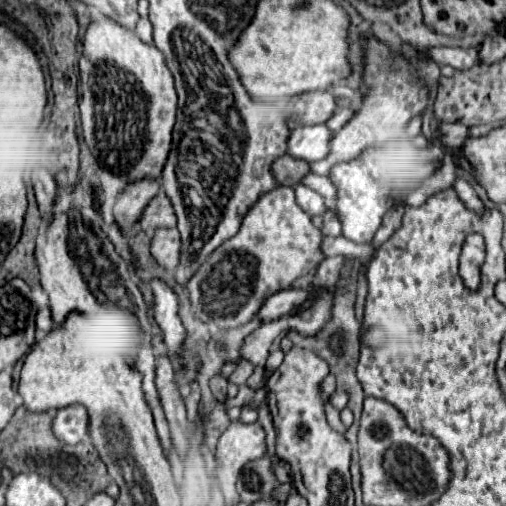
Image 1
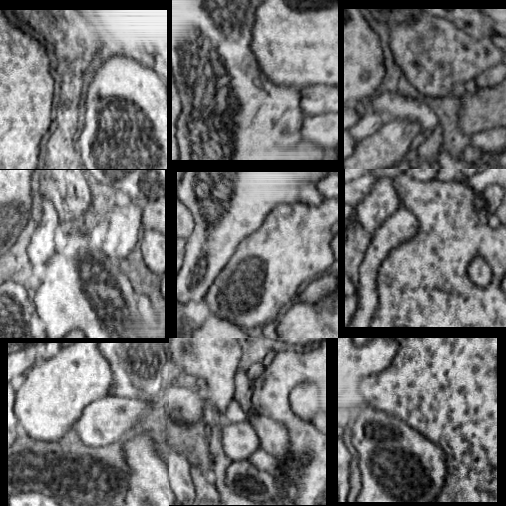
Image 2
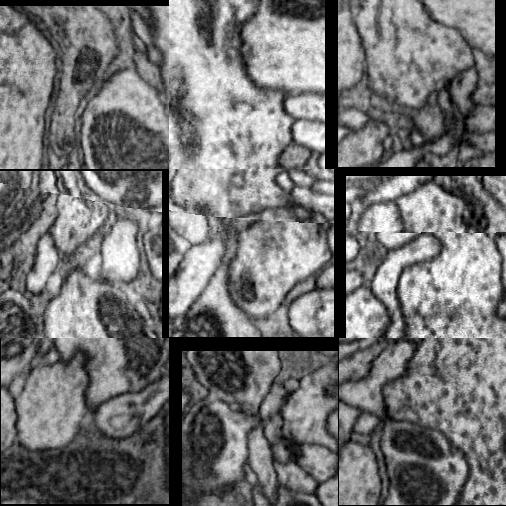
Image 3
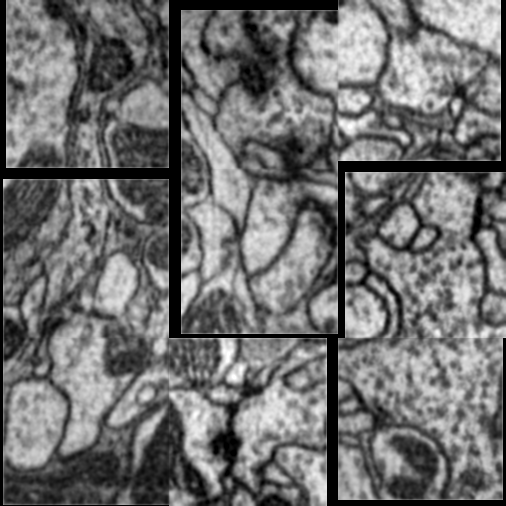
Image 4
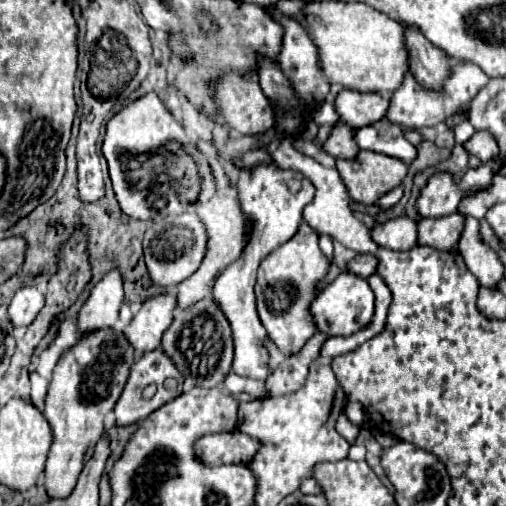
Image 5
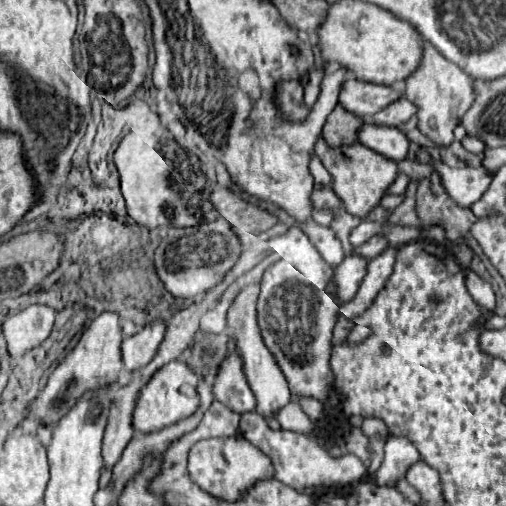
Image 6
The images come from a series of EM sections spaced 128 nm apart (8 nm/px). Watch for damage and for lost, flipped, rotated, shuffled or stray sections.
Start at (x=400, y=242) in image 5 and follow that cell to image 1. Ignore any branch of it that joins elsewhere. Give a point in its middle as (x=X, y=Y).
(x=366, y=187)

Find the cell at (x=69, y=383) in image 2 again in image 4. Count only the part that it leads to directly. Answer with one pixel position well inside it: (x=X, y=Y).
(x=36, y=416)

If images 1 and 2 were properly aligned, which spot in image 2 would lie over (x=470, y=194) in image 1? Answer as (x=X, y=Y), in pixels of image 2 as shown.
(x=477, y=184)

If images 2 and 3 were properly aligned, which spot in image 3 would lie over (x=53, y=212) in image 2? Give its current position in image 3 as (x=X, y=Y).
(x=59, y=213)

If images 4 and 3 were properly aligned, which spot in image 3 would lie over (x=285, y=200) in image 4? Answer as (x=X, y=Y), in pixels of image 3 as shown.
(x=260, y=203)

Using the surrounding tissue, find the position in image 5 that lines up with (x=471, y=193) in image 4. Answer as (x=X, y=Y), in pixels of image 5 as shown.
(x=464, y=190)

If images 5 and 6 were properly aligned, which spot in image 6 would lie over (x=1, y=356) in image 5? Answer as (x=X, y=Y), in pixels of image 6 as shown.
(x=10, y=364)

